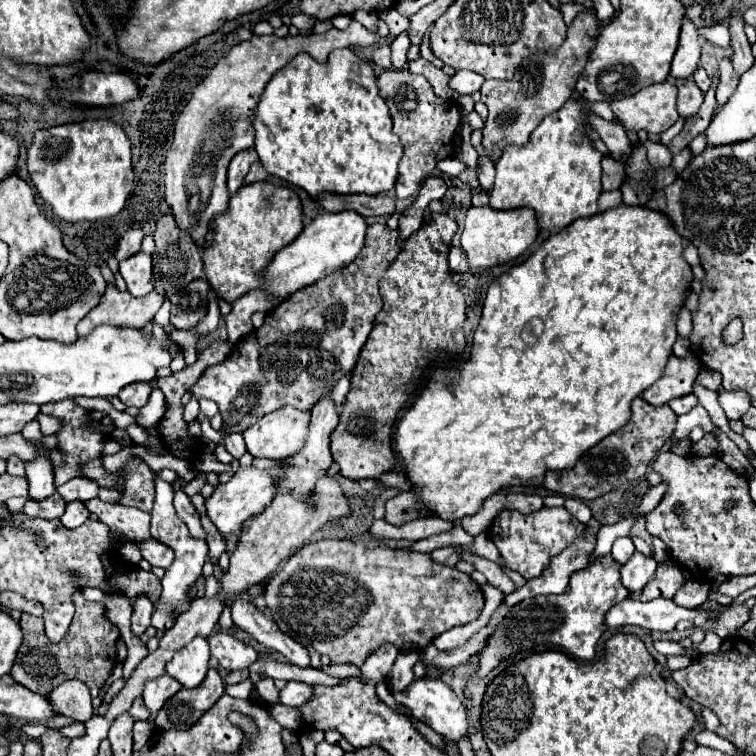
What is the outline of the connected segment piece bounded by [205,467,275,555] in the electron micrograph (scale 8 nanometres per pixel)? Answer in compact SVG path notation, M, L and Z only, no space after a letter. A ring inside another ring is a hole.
M249 467L249 469L239 469L229 483L217 485L215 491L211 493L211 497L205 499L207 517L213 521L213 525L223 535L229 555L232 555L239 543L241 529L243 529L245 521L263 513L263 509L271 503L273 497L275 497L275 487L271 485L271 477L267 477L267 471L259 471L255 467Z

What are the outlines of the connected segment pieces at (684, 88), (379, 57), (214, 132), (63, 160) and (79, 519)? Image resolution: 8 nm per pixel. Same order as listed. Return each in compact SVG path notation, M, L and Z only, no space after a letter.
M693 79L675 81L675 87L679 89L679 95L677 95L677 113L679 113L679 117L683 117L683 119L693 117L703 103L703 93L699 91L699 87L695 85Z
M389 45L377 47L373 51L373 55L371 55L371 63L375 63L381 69L391 69L391 51L389 51Z
M351 19L345 31L331 27L321 35L287 35L283 39L275 35L253 35L217 61L209 75L195 87L191 101L181 111L175 123L175 139L165 159L165 201L173 209L181 229L187 229L197 245L205 243L211 219L217 213L227 211L227 165L235 153L253 149L255 109L273 73L283 69L297 53L309 53L317 61L327 61L327 55L333 49L369 47L383 39L385 33L385 23L377 23L377 29L371 31Z
M87 119L81 123L57 125L35 133L35 141L27 151L29 175L39 195L53 207L55 215L63 221L101 221L117 215L133 189L133 167L131 167L131 143L123 127L109 119Z
M71 501L71 503L67 503L67 509L65 509L63 517L61 517L61 523L65 527L69 527L69 529L75 529L75 527L83 525L87 519L89 519L87 507L81 501Z

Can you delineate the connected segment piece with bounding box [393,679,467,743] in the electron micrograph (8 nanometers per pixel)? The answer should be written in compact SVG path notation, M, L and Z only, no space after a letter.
M417 679L413 681L413 685L403 691L393 695L395 701L407 705L413 713L413 717L417 717L419 721L425 721L435 733L443 735L449 741L459 741L463 737L467 737L467 717L465 717L465 707L459 701L459 697L451 691L451 687L447 683L443 683L441 679Z

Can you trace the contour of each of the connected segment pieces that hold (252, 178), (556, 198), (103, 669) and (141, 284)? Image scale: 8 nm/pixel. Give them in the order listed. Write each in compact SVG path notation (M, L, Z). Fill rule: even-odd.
M255 161L253 165L251 165L251 169L249 169L249 173L247 173L247 177L245 177L245 183L249 185L249 183L255 183L255 181L265 181L267 179L267 169L259 163L259 161Z
M569 99L563 109L547 115L541 121L541 125L531 133L527 145L507 145L503 149L503 155L495 163L497 179L489 197L489 205L493 205L493 209L503 211L529 205L537 211L541 229L563 229L579 217L597 213L603 155L595 149L589 137L589 119L585 115L587 109L601 119L615 119L609 103L585 103L579 99Z
M75 591L75 611L77 615L73 617L65 639L61 639L59 643L51 643L47 639L41 617L33 617L29 613L21 615L19 625L23 629L23 643L11 669L11 677L19 685L31 689L33 693L47 695L63 681L79 679L89 687L91 697L99 695L99 689L105 685L111 669L115 667L115 641L119 639L119 629L105 619L103 601L87 601L81 591Z
M135 253L133 257L125 259L119 263L119 271L127 283L127 291L135 297L147 295L155 287L155 277L153 277L153 263L149 253Z

